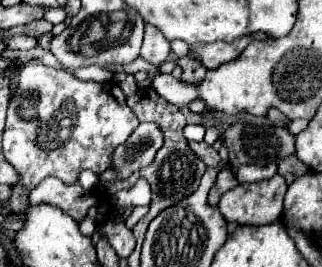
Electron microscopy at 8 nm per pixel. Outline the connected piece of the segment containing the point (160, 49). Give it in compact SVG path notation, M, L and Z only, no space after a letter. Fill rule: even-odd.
M146 24L146 32L144 32L144 44L142 44L142 52L140 56L148 62L152 62L154 66L160 66L170 54L170 42L164 38L164 34L152 26Z

